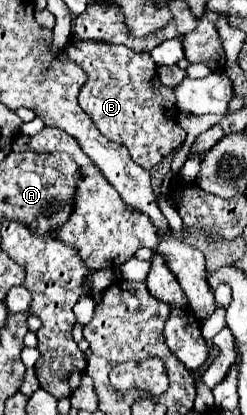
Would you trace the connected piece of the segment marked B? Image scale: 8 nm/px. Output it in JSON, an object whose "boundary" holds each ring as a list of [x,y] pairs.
{"boundary":[[[86,40],[70,42],[64,54],[88,74],[78,96],[82,110],[108,140],[124,144],[136,164],[150,170],[162,158],[180,148],[186,132],[176,122],[178,112],[174,92],[158,80],[156,64],[148,52],[134,52],[128,50],[128,46]]]}

